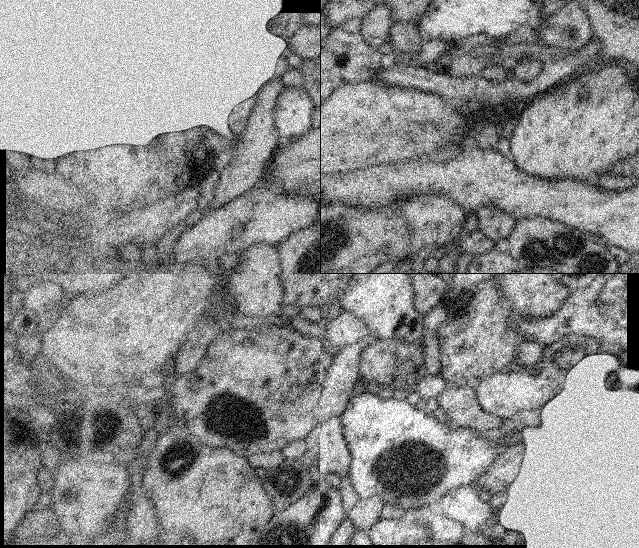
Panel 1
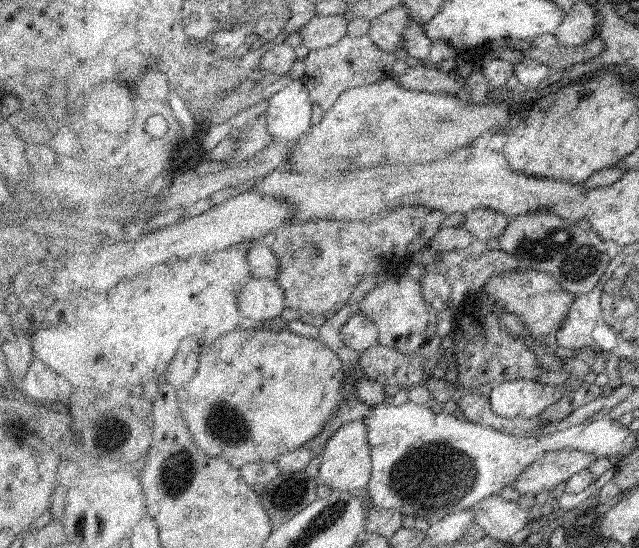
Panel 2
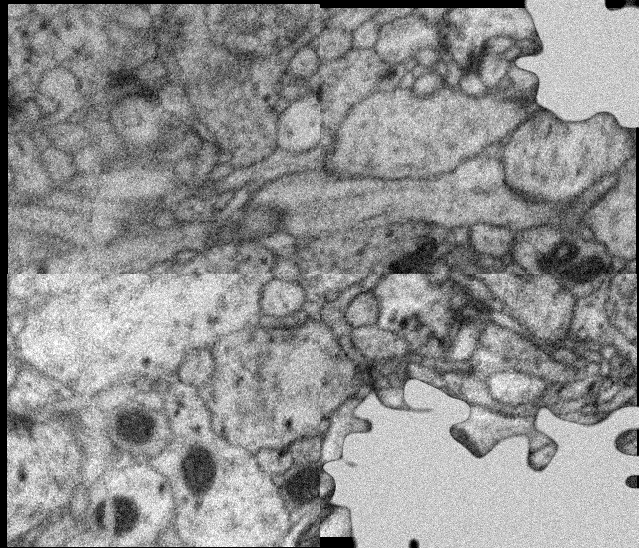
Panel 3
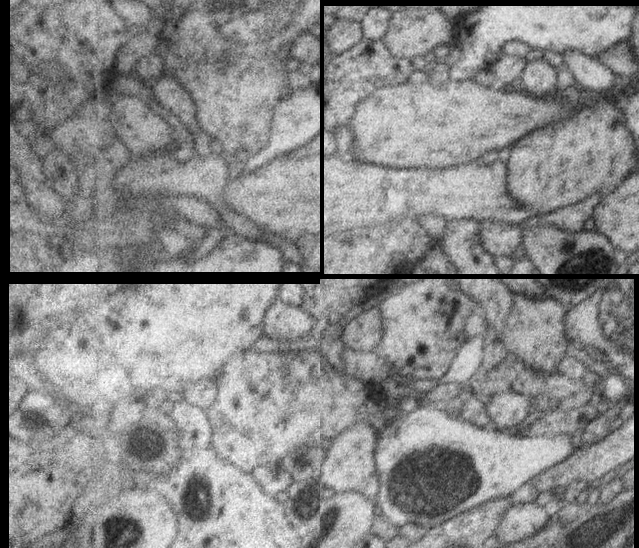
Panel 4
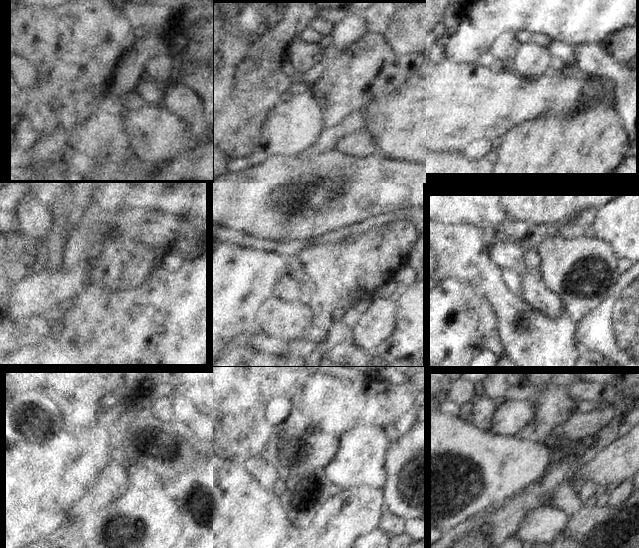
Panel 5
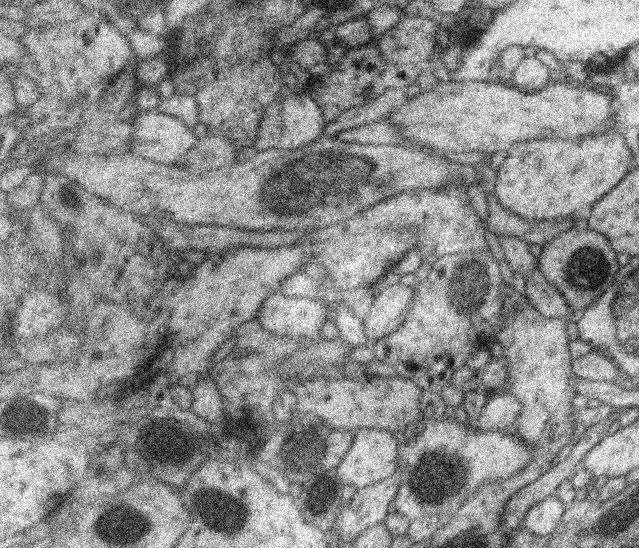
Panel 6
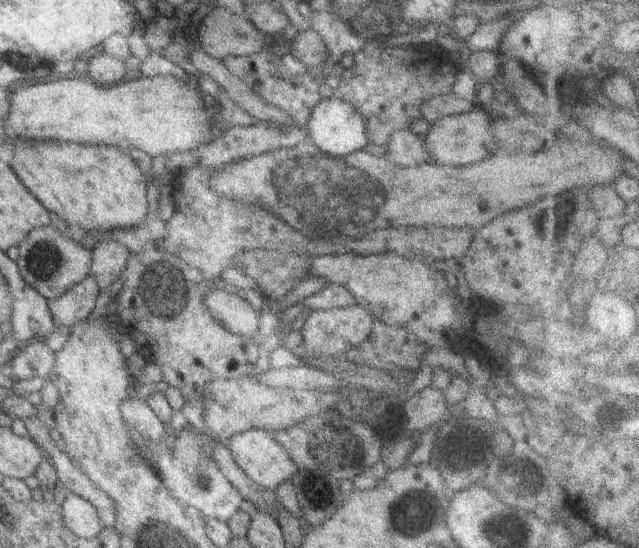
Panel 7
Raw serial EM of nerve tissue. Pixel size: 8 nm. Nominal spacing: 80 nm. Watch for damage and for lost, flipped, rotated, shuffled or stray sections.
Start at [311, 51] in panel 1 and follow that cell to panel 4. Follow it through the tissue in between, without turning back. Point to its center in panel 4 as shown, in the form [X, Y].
[342, 37]

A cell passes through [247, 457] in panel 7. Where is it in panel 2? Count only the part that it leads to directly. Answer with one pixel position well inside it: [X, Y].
[347, 467]

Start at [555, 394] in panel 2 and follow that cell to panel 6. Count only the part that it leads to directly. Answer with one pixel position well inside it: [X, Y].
[503, 408]

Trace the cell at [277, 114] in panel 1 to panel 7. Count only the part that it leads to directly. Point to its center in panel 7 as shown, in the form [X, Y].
[336, 128]

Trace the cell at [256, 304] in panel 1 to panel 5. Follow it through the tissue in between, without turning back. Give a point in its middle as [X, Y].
[283, 320]

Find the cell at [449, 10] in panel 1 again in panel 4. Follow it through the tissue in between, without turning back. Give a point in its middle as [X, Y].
[552, 22]

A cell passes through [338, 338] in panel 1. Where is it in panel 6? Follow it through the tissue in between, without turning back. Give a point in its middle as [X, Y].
[389, 310]

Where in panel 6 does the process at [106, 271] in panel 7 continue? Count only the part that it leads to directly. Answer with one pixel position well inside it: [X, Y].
[518, 254]

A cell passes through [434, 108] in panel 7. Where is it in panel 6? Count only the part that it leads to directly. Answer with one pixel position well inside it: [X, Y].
[186, 108]

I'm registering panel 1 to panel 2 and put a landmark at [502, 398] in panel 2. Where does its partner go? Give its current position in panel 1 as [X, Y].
[491, 393]

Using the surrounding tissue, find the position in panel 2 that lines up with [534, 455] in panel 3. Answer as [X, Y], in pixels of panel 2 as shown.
[535, 475]

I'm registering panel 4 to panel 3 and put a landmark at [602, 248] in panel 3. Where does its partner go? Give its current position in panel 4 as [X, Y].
[603, 241]

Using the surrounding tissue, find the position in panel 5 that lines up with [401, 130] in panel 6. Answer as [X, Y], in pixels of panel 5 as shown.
[398, 137]

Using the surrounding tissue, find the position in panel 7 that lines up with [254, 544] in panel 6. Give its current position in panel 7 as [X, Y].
[392, 539]

